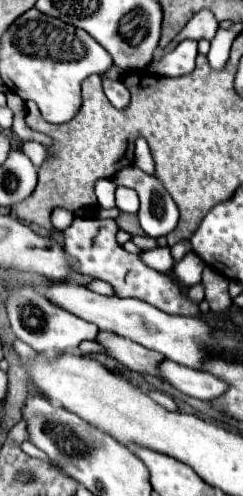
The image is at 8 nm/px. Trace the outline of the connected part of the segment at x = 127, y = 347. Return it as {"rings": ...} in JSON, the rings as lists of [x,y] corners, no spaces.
{"rings":[[[100,332],[98,342],[108,350],[108,354],[112,358],[122,362],[126,368],[140,372],[140,374],[150,374],[150,376],[160,374],[158,364],[160,364],[160,360],[164,360],[164,356],[160,352],[138,346],[136,342],[124,338],[124,336],[112,334],[112,332]]]}

